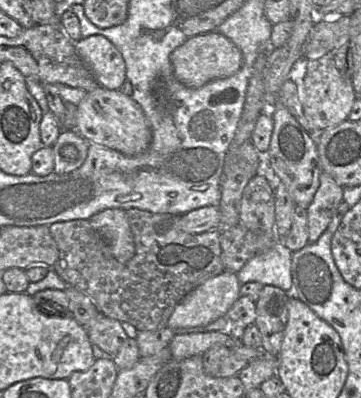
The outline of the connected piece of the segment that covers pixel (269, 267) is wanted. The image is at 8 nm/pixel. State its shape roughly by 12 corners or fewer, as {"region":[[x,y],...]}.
{"region":[[282,241],[236,273],[259,282],[293,291],[292,253]]}

